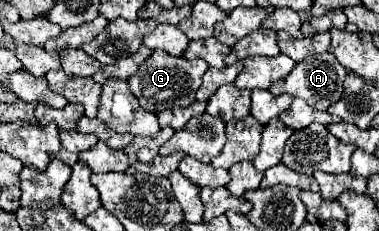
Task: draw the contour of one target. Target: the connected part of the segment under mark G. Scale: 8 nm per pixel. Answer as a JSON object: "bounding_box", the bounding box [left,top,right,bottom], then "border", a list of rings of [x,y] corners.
{"bounding_box":[128,49,208,113],"border":[[[156,49],[138,67],[138,71],[128,79],[128,87],[146,111],[160,113],[164,109],[172,109],[172,107],[188,107],[196,101],[194,95],[202,83],[202,75],[206,73],[206,69],[208,69],[208,63],[202,59],[190,61],[186,57],[174,57],[166,51]]]}

